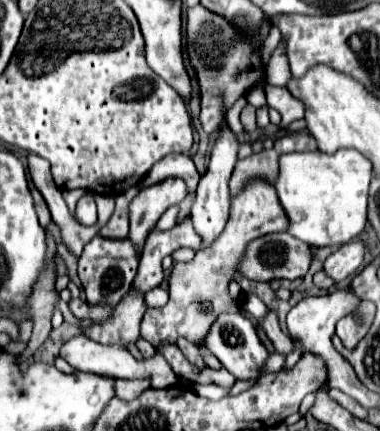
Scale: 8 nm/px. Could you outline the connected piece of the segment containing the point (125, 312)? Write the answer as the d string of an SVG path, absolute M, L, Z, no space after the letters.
M127 293L115 307L107 323L91 323L83 327L83 333L101 345L135 345L139 339L139 323L145 313L145 303L141 295Z

